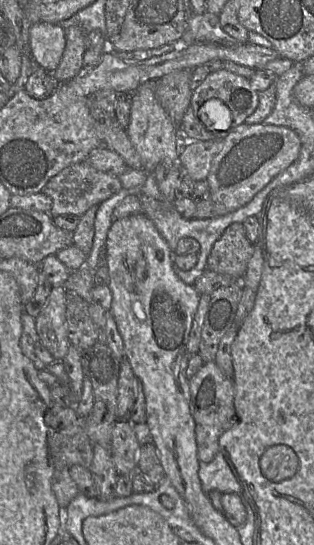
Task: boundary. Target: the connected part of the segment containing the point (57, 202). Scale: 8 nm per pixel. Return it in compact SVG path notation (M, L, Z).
M86 162L72 164L64 168L46 184L42 193L52 200L50 215L76 215L81 217L91 207L101 204L122 189L118 177L99 171Z

